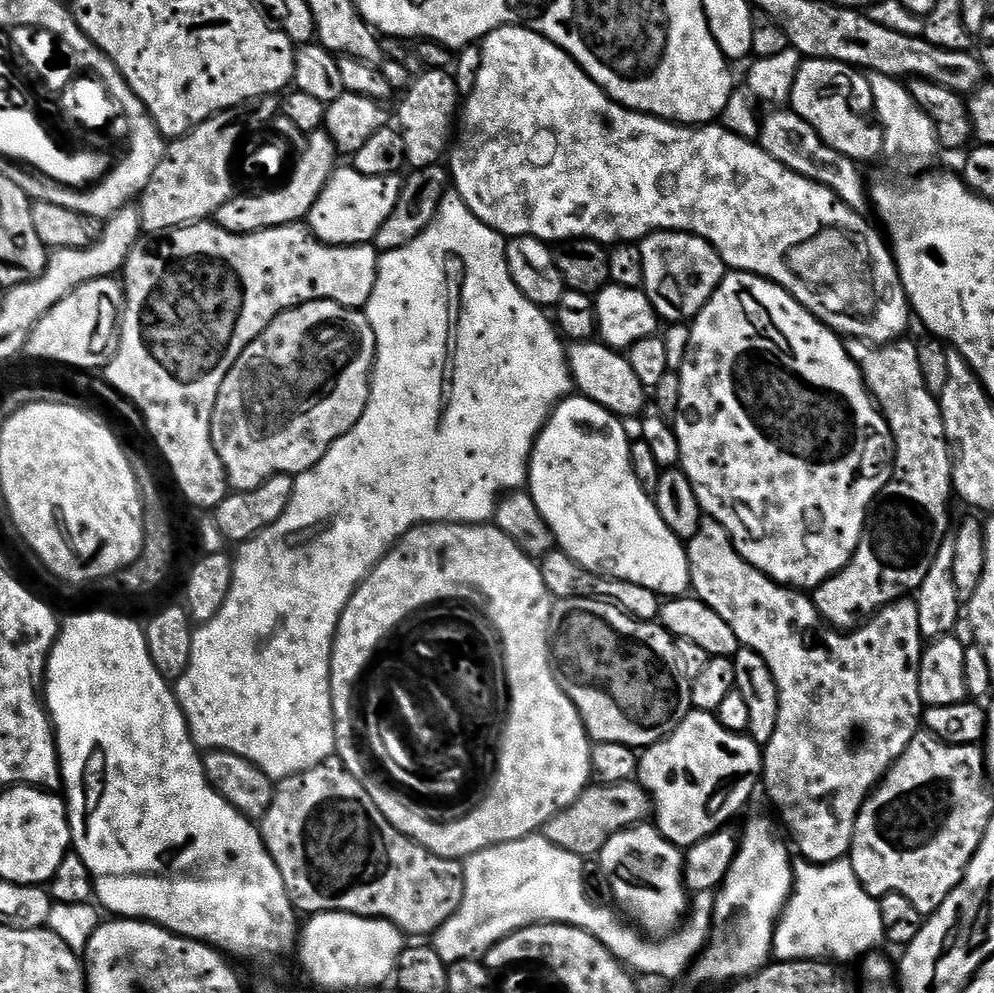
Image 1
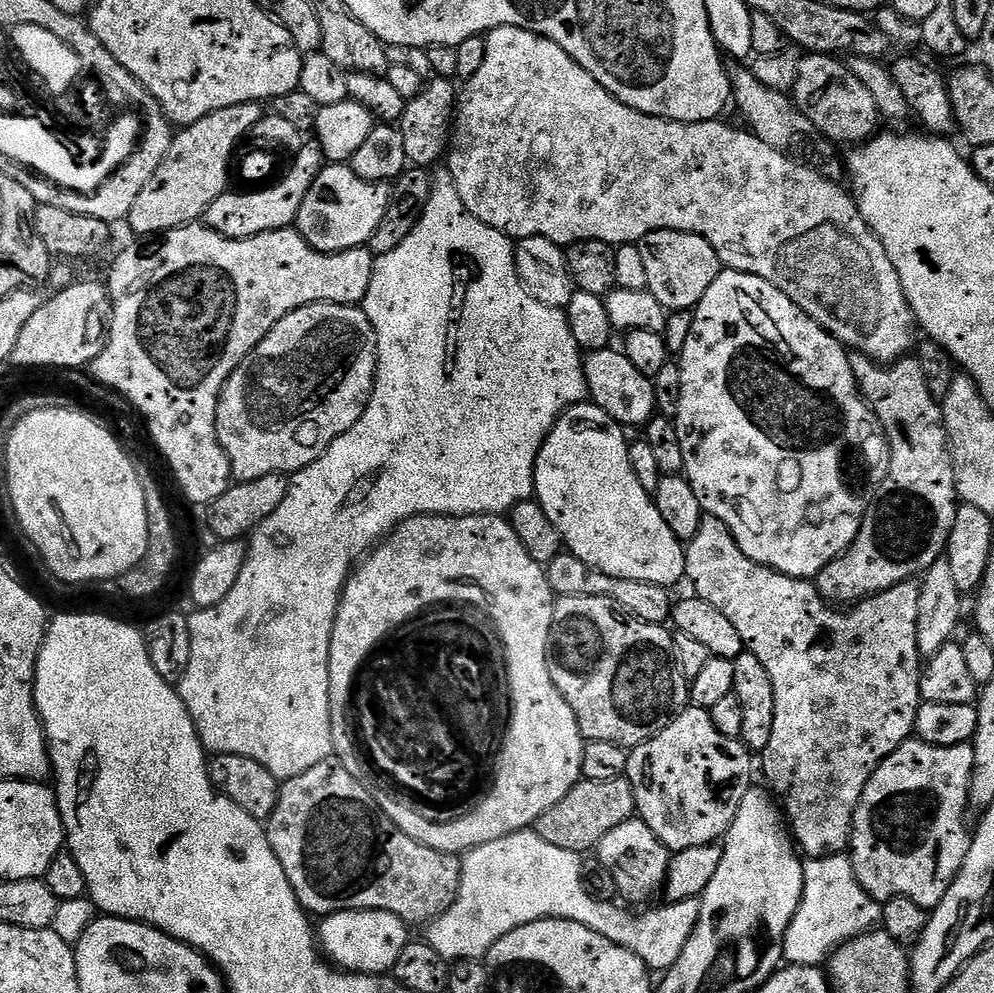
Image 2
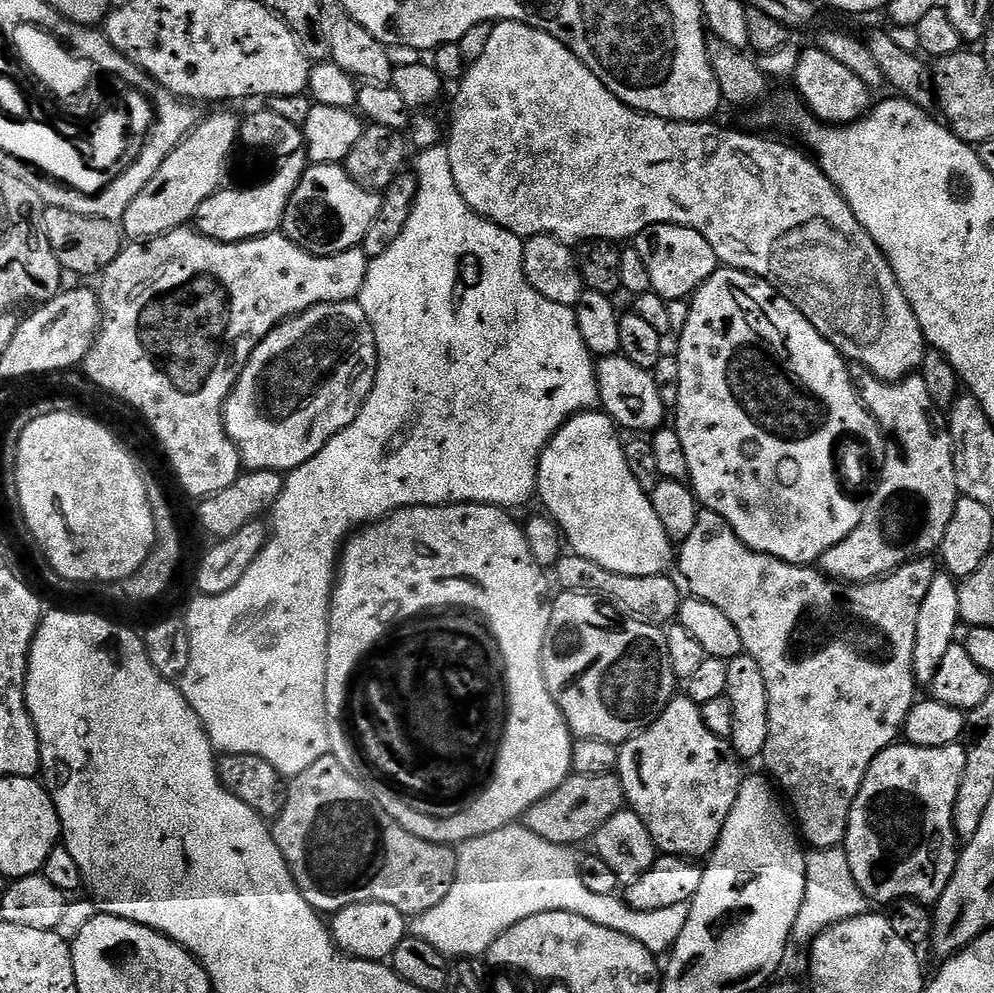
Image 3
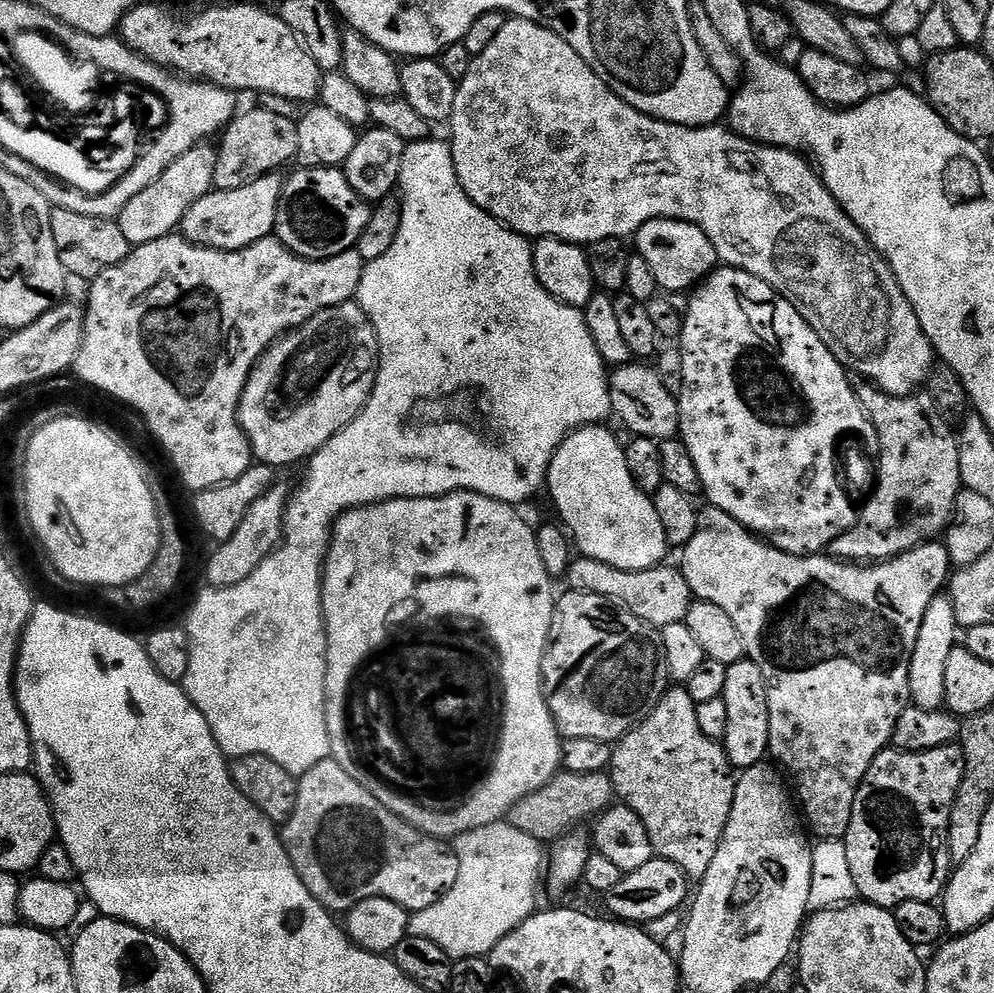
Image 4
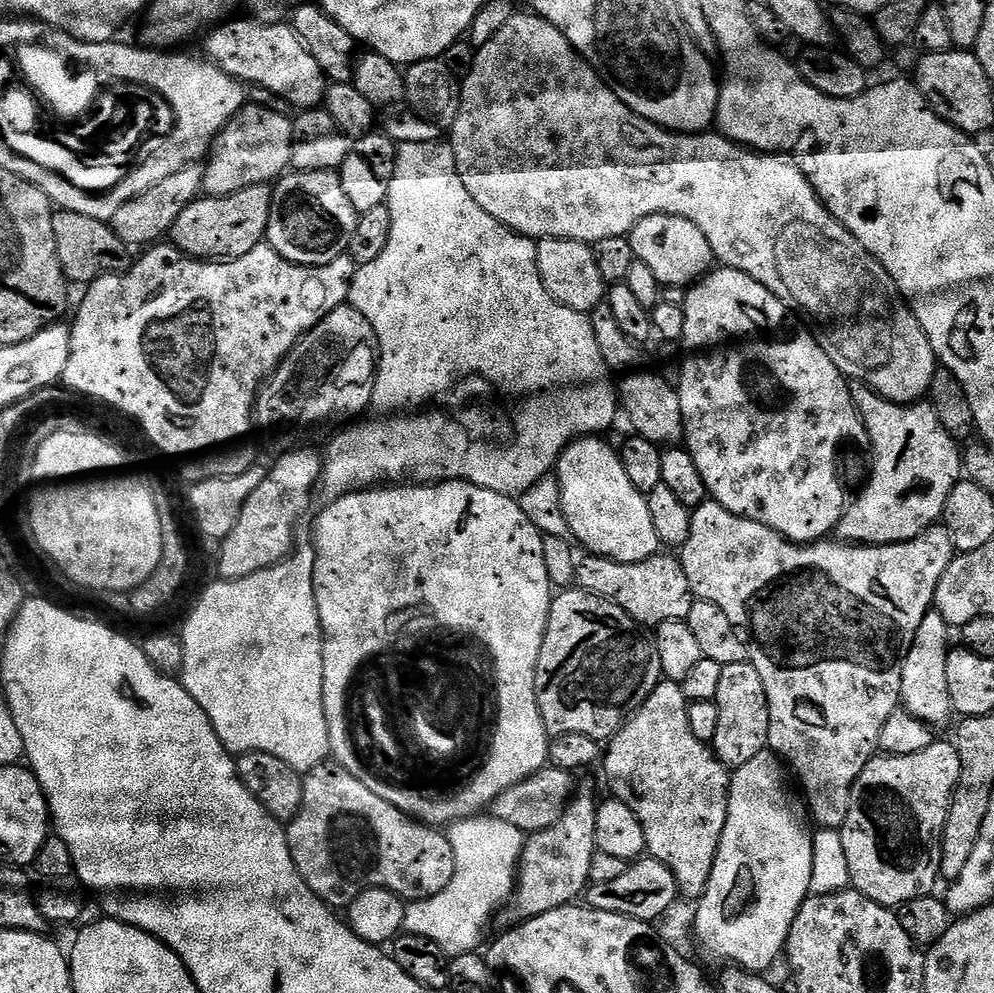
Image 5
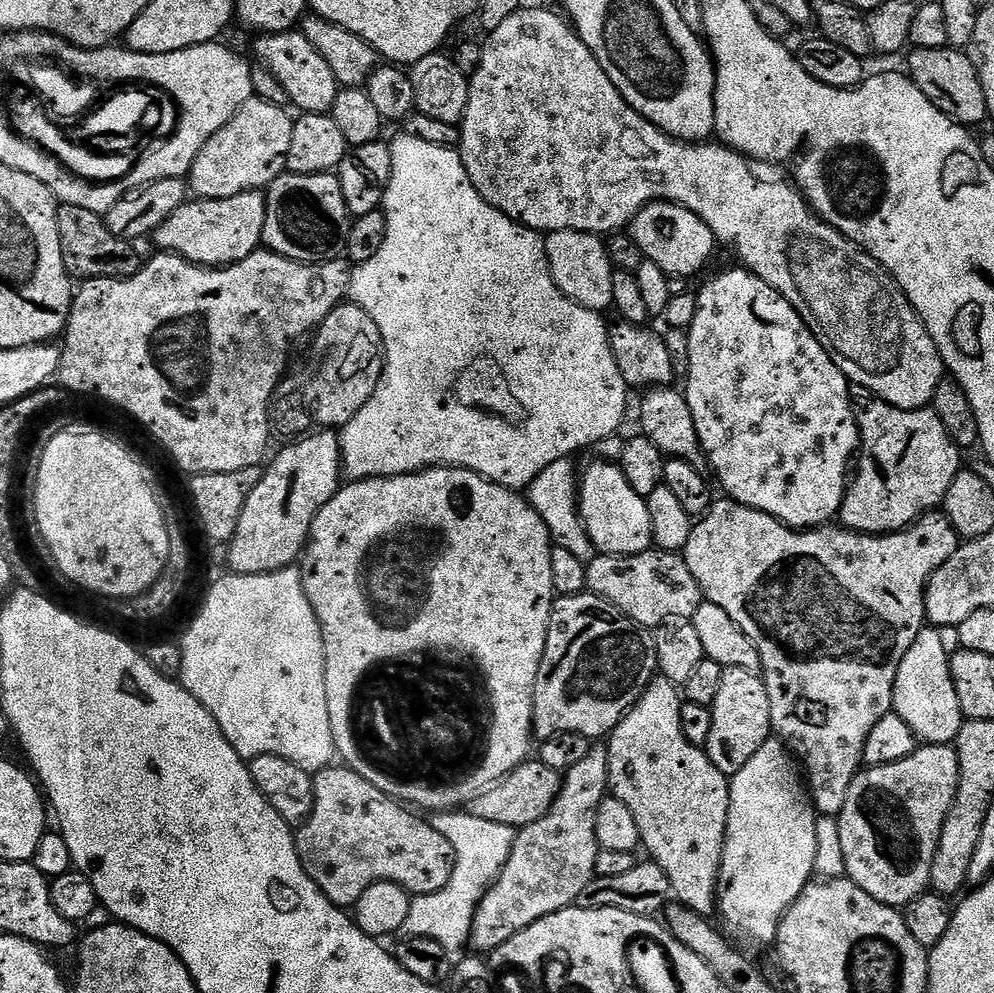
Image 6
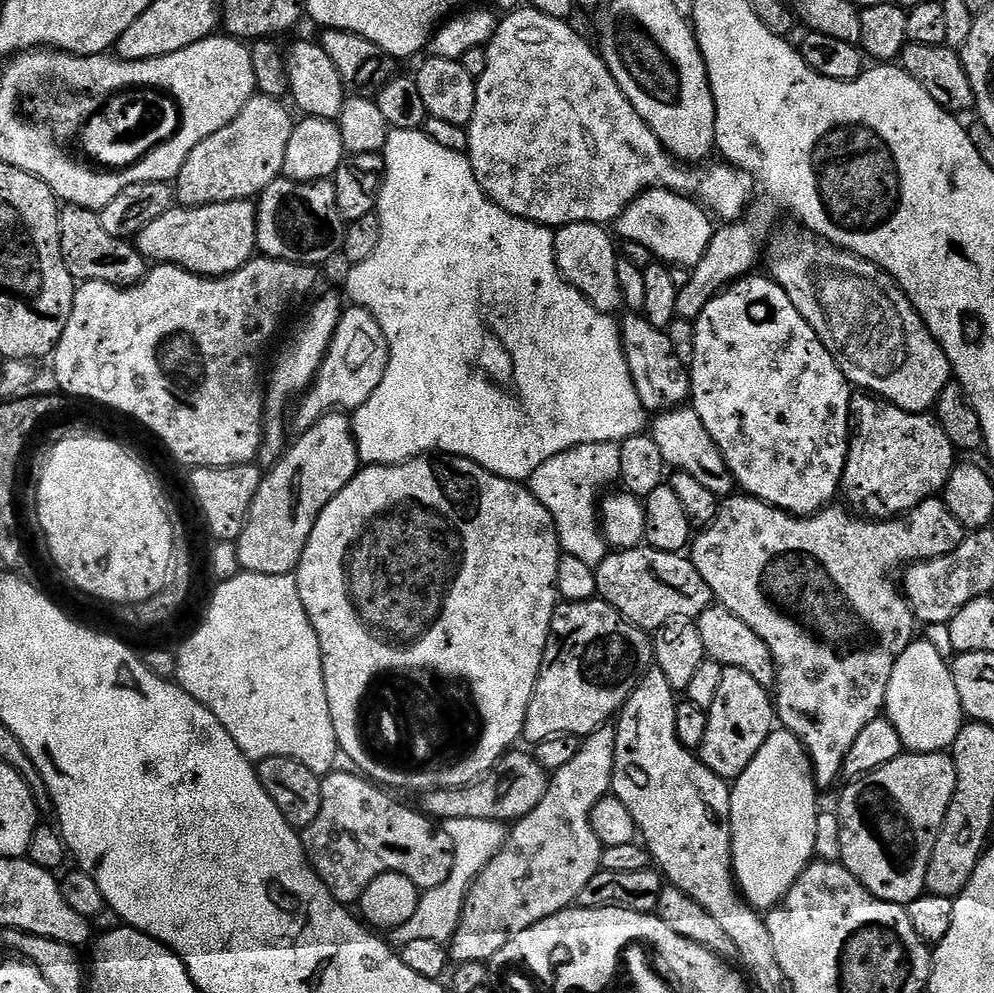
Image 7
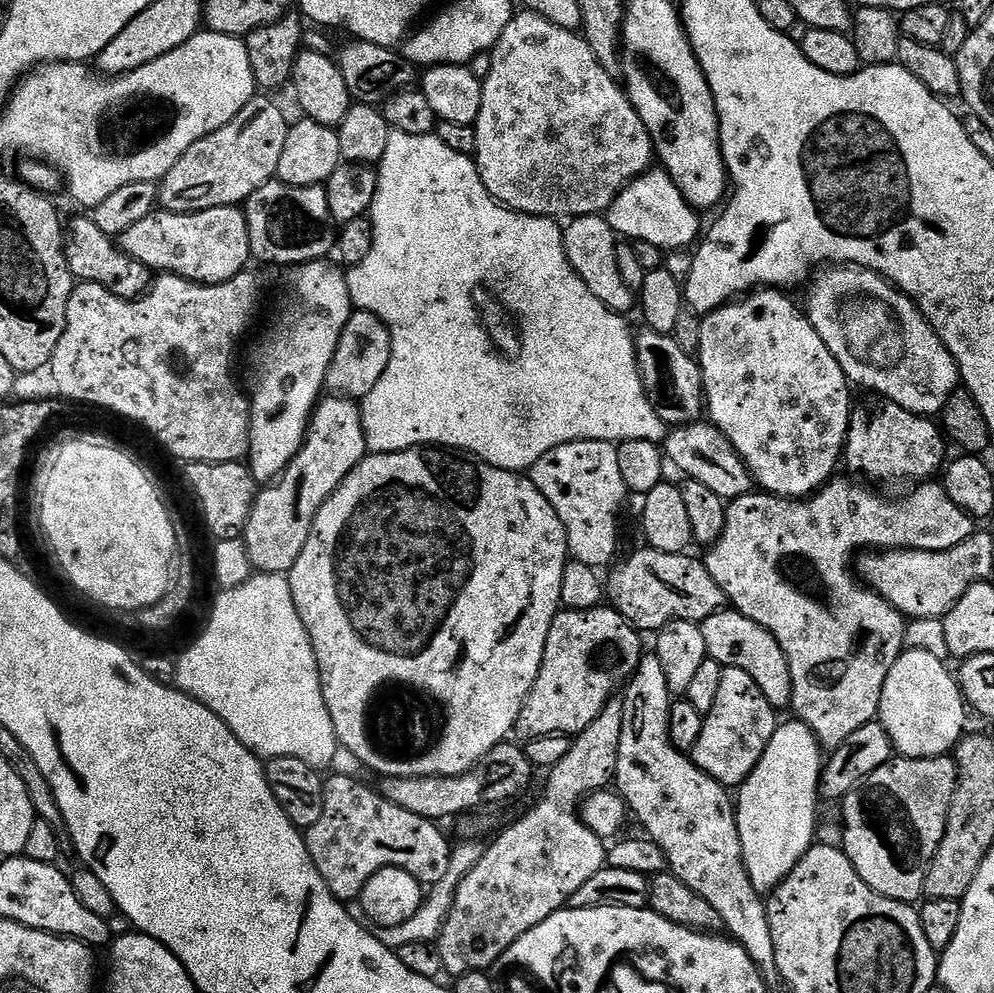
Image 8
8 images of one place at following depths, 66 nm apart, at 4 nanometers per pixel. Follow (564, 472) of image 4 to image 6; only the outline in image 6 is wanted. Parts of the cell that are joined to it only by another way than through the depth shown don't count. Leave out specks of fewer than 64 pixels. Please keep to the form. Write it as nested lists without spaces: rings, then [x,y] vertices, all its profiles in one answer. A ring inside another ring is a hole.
[[[597,462],[579,477],[579,513],[590,542],[606,556],[637,556],[653,547],[647,499],[626,482],[619,463]]]

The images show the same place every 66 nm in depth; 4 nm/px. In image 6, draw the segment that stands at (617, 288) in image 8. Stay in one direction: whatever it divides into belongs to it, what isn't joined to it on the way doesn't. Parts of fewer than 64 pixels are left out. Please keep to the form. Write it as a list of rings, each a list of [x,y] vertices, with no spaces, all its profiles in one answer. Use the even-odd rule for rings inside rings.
[[[558,230],[544,236],[550,274],[566,298],[601,314],[614,302],[614,269],[608,245],[597,233],[578,230]]]

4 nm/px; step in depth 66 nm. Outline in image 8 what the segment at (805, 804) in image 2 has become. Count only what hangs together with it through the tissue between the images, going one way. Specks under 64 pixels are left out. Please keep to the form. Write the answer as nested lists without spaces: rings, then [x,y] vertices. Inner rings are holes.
[[[840,479],[829,480],[819,492],[813,492],[811,496],[803,500],[785,500],[779,496],[770,496],[763,490],[753,490],[747,496],[740,496],[731,501],[726,510],[726,526],[722,530],[722,538],[718,538],[718,542],[707,549],[708,556],[703,557],[706,570],[710,572],[710,578],[714,578],[714,582],[718,582],[718,586],[722,586],[725,601],[735,611],[758,622],[758,626],[770,630],[770,634],[774,636],[778,646],[782,648],[782,654],[786,656],[792,679],[791,711],[796,711],[793,712],[795,719],[802,721],[815,734],[821,745],[828,750],[846,742],[846,738],[850,738],[850,734],[854,734],[854,730],[862,730],[862,726],[871,724],[877,719],[886,674],[890,674],[894,662],[906,648],[906,617],[894,606],[890,606],[890,602],[883,600],[877,592],[858,583],[857,577],[850,567],[854,557],[865,550],[895,550],[897,548],[909,548],[923,552],[945,552],[966,542],[966,538],[970,538],[978,528],[977,521],[973,520],[971,516],[967,516],[958,506],[954,506],[954,502],[950,502],[950,494],[946,494],[943,483],[917,484],[911,490],[905,491],[908,492],[905,496],[891,500],[888,496],[879,496],[876,493],[879,491],[867,483],[857,482],[855,479],[852,479],[853,481]]]

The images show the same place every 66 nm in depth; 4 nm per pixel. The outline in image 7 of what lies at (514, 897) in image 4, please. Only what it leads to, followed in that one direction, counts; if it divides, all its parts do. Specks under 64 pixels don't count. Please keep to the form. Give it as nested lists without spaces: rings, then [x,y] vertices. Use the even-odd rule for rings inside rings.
[[[454,818],[443,821],[442,827],[446,834],[450,834],[450,842],[454,842],[454,870],[450,870],[450,878],[446,878],[442,886],[429,888],[421,895],[418,910],[410,917],[410,922],[391,929],[390,940],[393,945],[415,942],[417,938],[447,945],[462,918],[464,903],[473,882],[496,857],[506,835],[505,825],[501,821],[486,818]]]

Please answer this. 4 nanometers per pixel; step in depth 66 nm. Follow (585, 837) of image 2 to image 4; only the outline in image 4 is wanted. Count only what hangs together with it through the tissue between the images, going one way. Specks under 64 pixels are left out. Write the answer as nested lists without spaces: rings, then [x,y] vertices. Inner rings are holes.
[[[563,770],[556,773],[555,778],[546,782],[534,794],[526,794],[513,806],[510,823],[522,834],[530,834],[541,842],[563,840],[569,832],[579,829],[583,820],[591,821],[599,817],[607,808],[613,807],[614,789],[612,777],[608,772],[598,774],[574,774]]]

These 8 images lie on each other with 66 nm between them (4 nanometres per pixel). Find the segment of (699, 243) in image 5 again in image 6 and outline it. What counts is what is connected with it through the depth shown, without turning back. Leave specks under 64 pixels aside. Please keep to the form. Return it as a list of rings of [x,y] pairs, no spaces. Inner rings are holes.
[[[653,202],[632,219],[632,241],[642,250],[645,260],[652,260],[669,278],[693,278],[708,264],[712,247],[717,247],[716,235],[690,210],[680,204]]]

